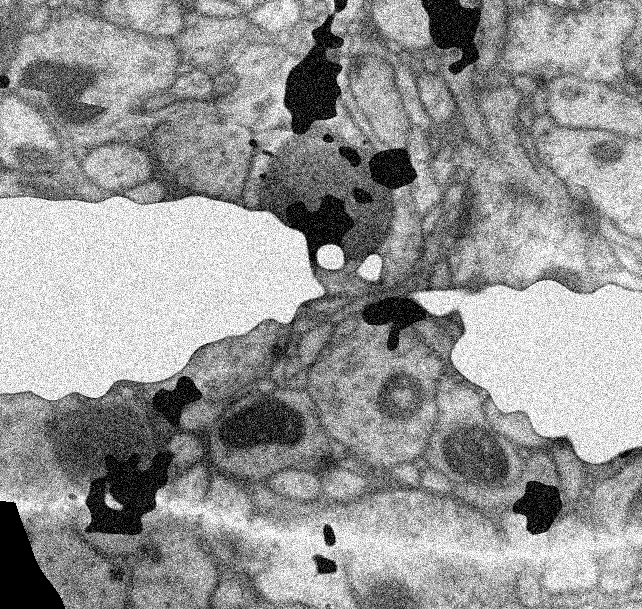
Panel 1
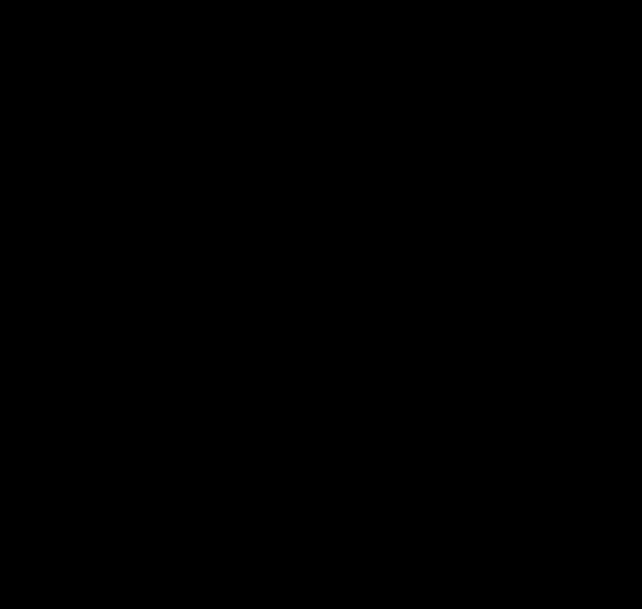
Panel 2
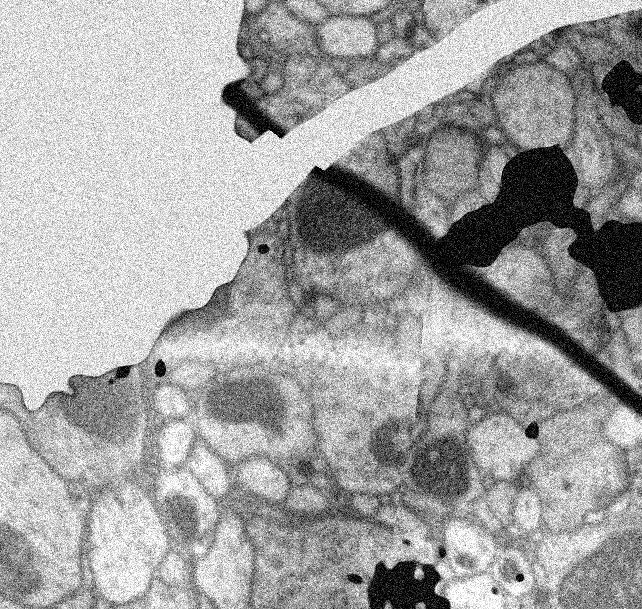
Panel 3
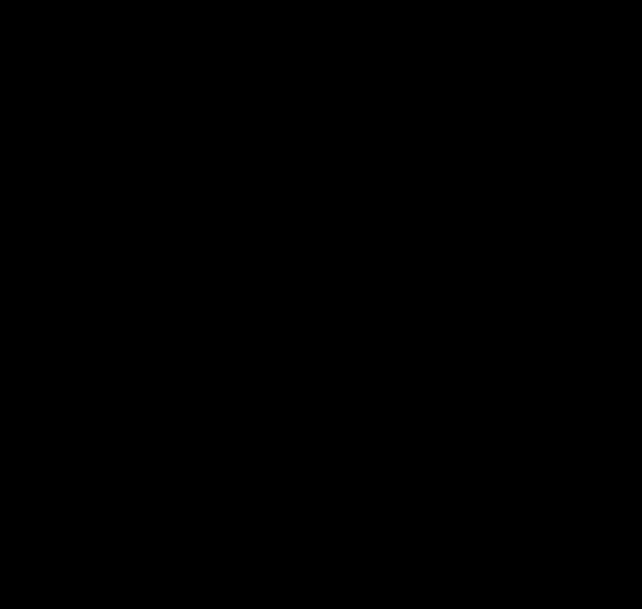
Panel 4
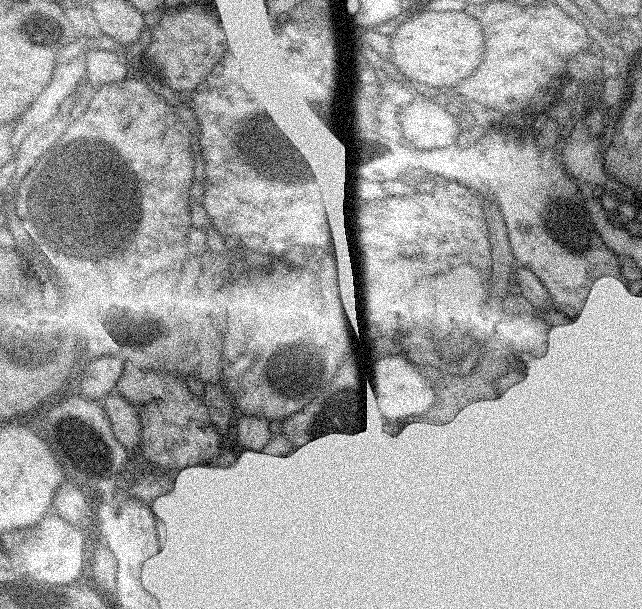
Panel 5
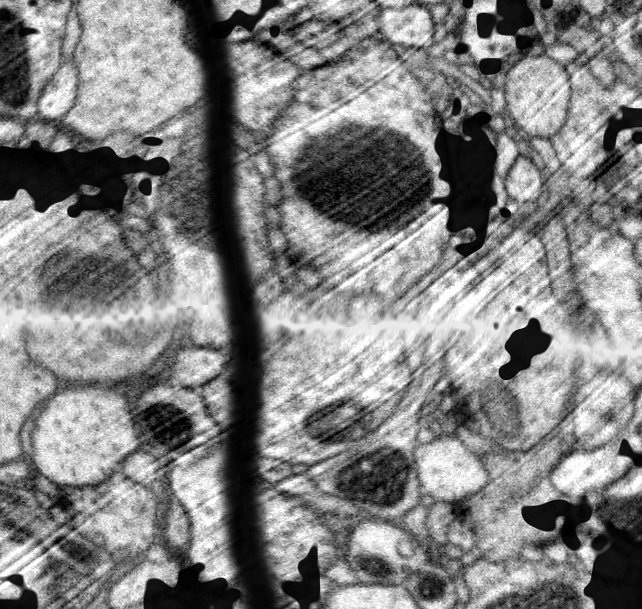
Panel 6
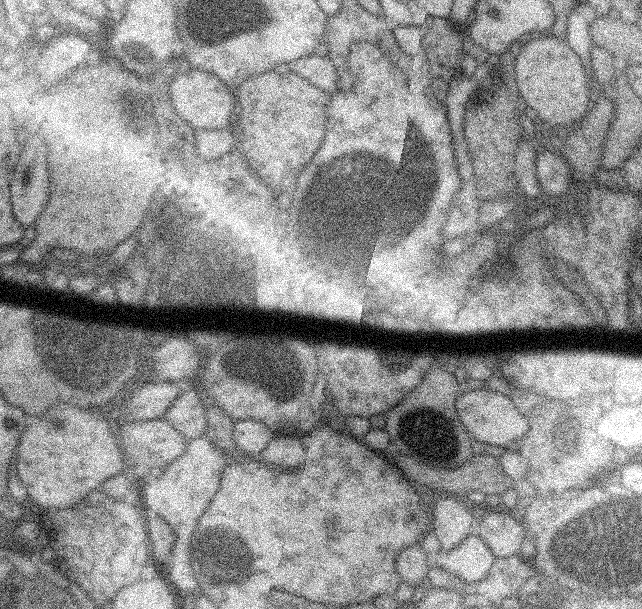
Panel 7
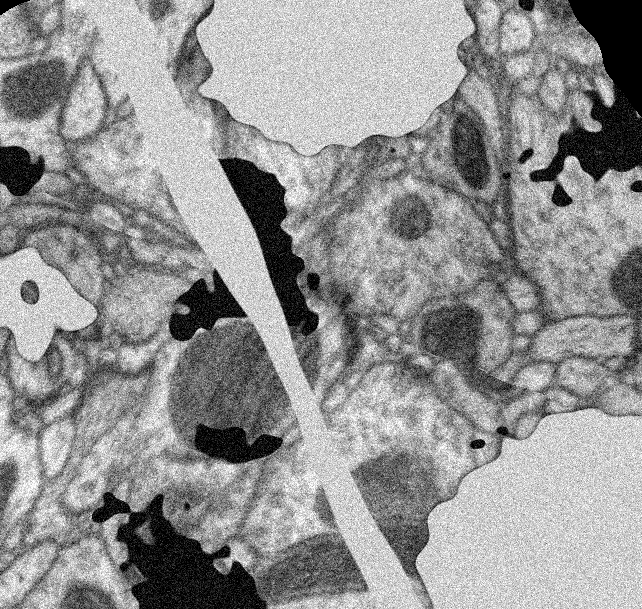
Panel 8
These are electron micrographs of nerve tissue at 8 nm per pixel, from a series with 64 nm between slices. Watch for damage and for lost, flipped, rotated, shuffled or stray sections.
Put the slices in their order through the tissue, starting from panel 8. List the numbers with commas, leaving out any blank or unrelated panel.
8, 7, 1, 3, 6, 5

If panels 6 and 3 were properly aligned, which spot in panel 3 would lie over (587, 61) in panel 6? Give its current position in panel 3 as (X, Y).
(587, 60)

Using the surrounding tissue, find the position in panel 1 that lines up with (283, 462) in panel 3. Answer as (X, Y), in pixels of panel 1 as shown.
(306, 462)

